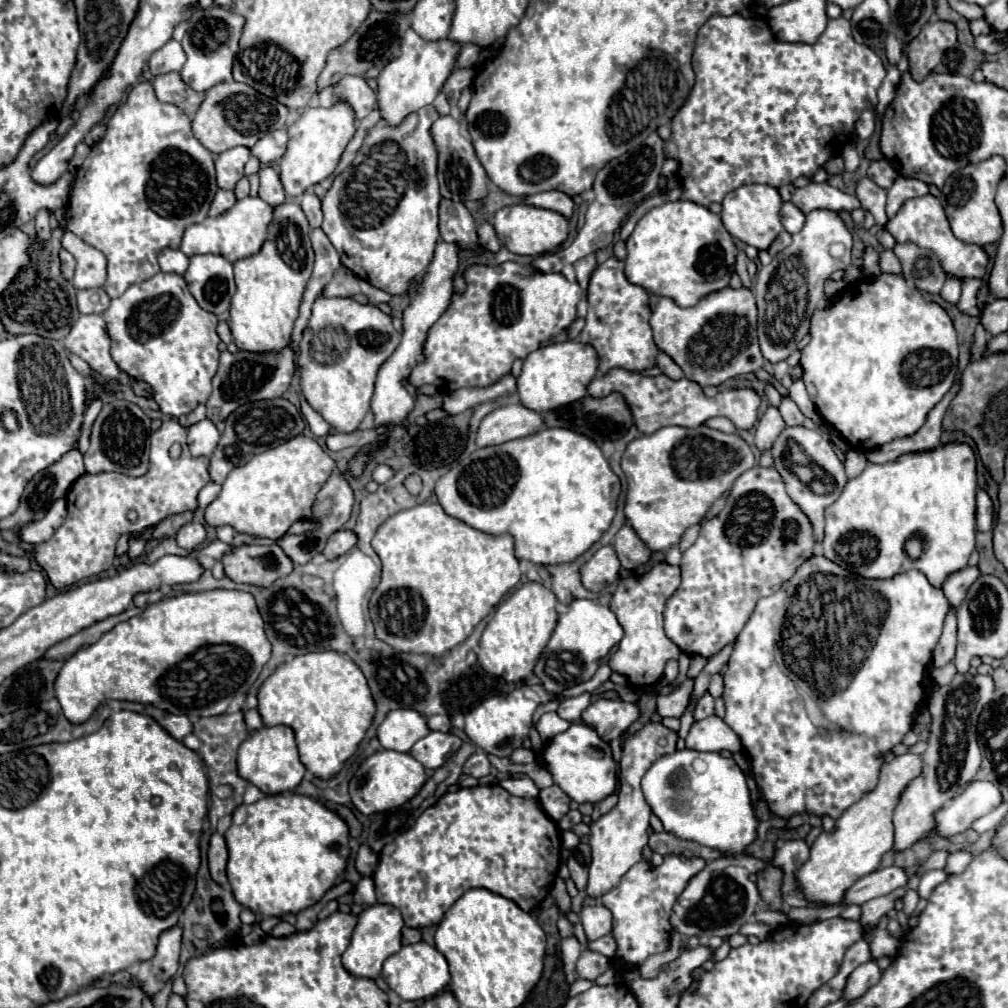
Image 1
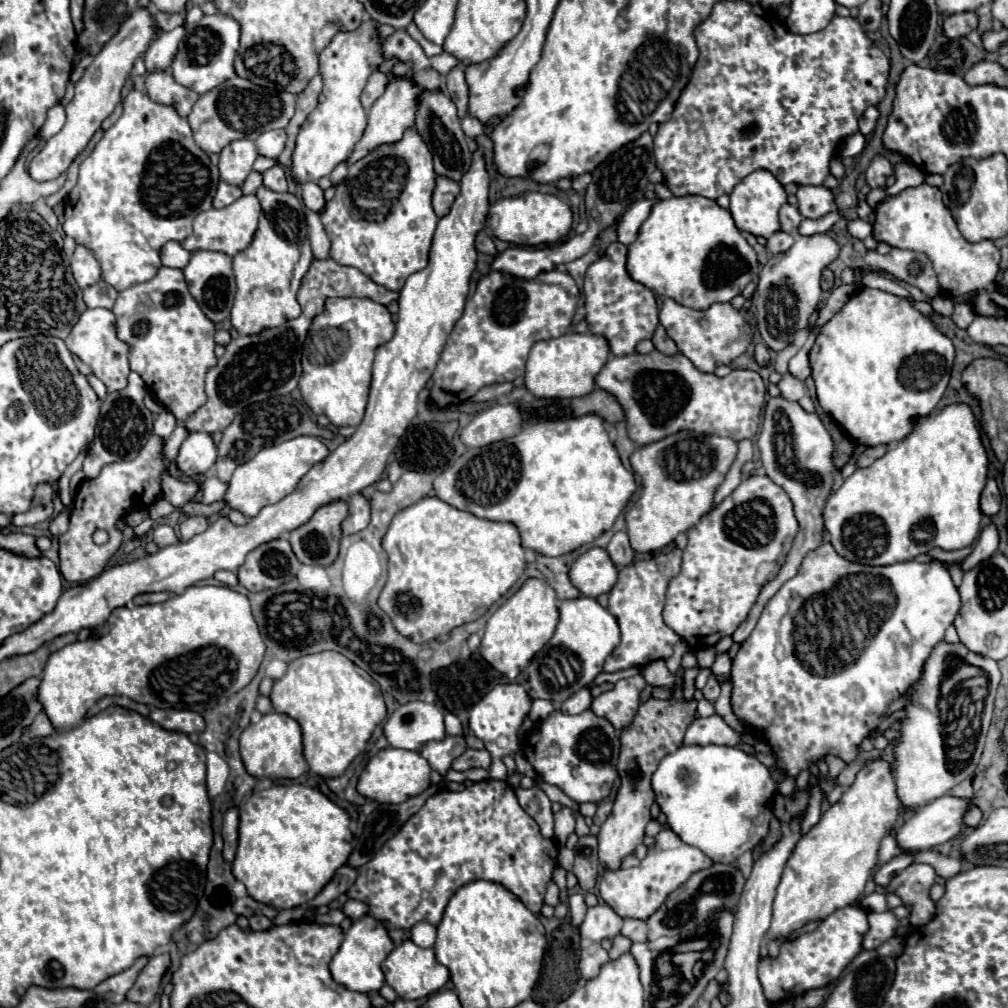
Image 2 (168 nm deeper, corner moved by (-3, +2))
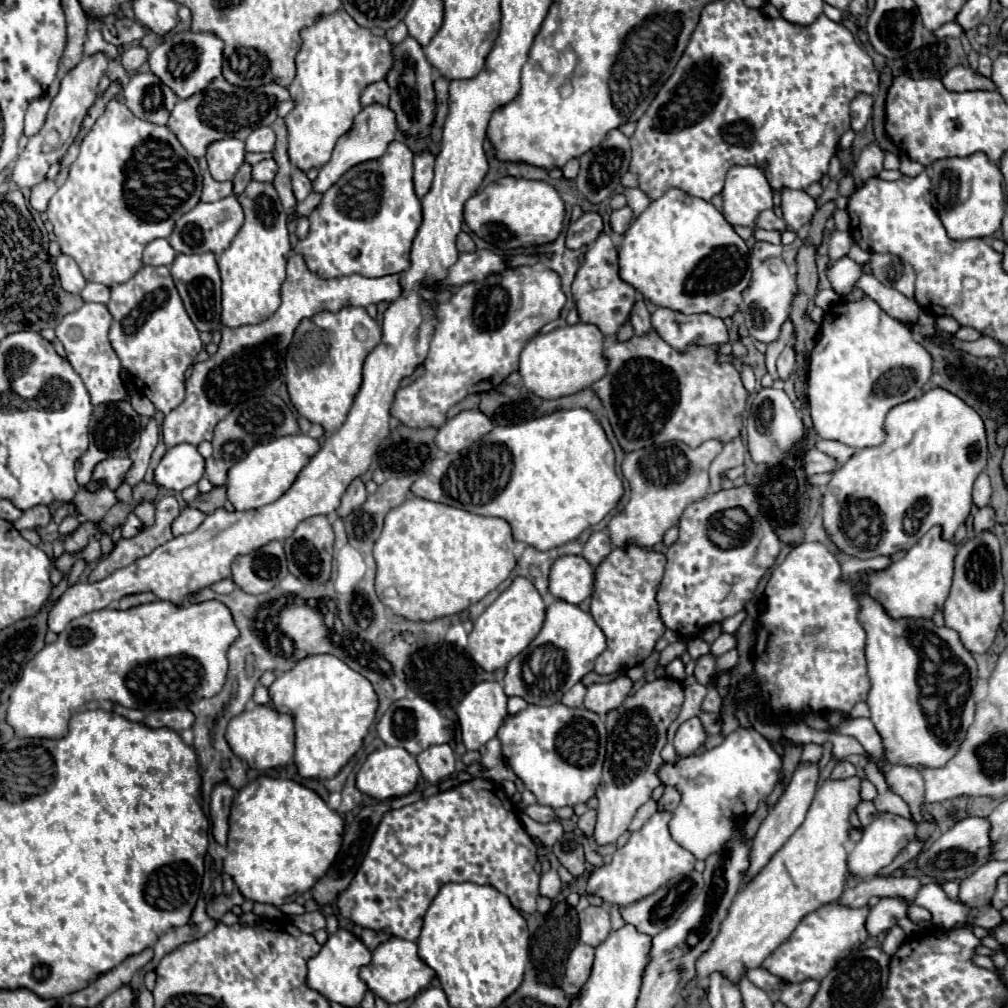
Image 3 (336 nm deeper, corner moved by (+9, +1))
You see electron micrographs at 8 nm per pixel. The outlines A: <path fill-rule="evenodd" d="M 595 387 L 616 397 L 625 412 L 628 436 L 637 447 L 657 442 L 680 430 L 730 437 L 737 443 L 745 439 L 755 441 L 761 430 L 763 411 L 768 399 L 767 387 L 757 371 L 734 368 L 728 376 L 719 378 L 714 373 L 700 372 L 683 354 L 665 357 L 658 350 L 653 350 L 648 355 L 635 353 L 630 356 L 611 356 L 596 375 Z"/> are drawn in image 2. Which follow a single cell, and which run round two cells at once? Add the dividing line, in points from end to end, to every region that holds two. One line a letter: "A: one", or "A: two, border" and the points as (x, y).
A: one

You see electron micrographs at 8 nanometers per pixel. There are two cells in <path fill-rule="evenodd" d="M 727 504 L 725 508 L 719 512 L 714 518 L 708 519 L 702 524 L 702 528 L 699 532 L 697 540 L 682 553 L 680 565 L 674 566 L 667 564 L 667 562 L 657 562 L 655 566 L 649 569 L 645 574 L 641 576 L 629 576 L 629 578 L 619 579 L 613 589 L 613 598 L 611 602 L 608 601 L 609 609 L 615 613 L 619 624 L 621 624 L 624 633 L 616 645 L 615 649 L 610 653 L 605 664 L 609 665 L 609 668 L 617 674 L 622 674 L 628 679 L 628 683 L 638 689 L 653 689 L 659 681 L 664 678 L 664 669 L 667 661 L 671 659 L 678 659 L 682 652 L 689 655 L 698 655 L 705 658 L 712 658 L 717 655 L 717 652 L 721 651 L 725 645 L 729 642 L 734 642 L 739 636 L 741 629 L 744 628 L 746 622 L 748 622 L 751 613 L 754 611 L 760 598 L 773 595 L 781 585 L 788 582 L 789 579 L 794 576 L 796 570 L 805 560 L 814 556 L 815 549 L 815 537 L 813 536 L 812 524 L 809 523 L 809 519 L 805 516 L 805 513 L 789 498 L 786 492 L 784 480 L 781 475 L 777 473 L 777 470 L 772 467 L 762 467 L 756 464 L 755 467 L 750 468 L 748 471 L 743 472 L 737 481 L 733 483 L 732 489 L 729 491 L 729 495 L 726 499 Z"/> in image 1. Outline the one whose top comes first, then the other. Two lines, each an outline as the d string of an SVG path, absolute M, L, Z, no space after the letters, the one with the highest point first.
M756 464L743 472L726 500L725 508L702 524L697 540L682 553L681 584L667 600L663 612L665 634L691 656L712 658L729 642L736 641L760 598L773 595L815 553L812 524L787 495L784 480L775 468Z
M657 562L641 576L619 579L613 589L613 598L608 601L609 609L615 613L624 633L610 653L605 664L617 674L622 674L628 683L638 689L653 689L664 678L667 661L678 659L682 650L667 637L664 631L663 612L669 597L679 588L681 574L679 565Z

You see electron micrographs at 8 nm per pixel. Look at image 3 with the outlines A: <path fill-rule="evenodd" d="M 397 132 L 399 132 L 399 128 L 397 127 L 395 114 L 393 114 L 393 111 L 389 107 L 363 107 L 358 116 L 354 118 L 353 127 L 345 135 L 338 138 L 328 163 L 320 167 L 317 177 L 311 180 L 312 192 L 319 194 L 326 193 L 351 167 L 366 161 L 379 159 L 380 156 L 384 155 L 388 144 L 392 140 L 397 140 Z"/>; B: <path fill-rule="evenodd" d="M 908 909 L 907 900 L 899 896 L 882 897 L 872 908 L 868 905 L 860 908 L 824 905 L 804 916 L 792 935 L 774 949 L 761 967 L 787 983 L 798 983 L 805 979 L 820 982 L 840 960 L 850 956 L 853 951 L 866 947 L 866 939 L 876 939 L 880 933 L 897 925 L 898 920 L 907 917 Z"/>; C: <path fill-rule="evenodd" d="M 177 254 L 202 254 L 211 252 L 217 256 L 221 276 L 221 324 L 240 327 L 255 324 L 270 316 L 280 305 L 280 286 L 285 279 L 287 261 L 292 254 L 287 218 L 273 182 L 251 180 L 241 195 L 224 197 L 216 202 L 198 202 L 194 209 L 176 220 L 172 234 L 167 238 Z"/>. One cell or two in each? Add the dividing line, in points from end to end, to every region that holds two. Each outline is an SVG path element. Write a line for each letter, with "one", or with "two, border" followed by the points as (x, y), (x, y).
A: one
B: two, border (870, 908), (865, 920), (865, 927), (870, 938)
C: two, border (237, 196), (244, 219), (229, 244), (217, 256)

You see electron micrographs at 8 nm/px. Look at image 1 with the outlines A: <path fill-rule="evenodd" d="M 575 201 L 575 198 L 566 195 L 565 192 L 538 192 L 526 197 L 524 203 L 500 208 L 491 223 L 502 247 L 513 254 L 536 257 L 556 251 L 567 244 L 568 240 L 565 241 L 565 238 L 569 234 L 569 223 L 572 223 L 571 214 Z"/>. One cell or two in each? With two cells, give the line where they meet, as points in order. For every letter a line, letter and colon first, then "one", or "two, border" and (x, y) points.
A: two, border (525, 202), (537, 207), (558, 211), (570, 220)

